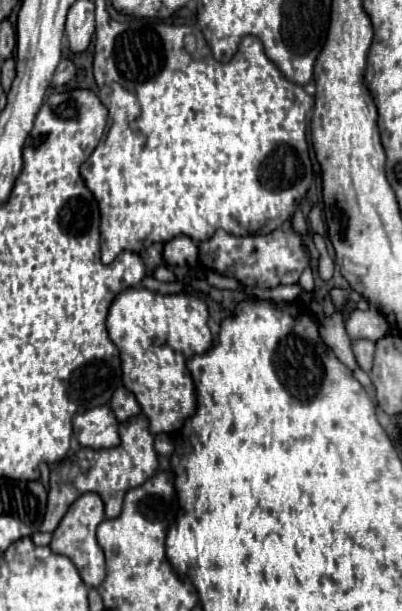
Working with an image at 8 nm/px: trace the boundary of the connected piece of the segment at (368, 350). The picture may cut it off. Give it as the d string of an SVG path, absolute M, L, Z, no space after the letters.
M352 339L352 351L356 355L358 365L364 371L370 371L372 369L372 359L374 359L376 345L372 341L368 341L368 339Z

